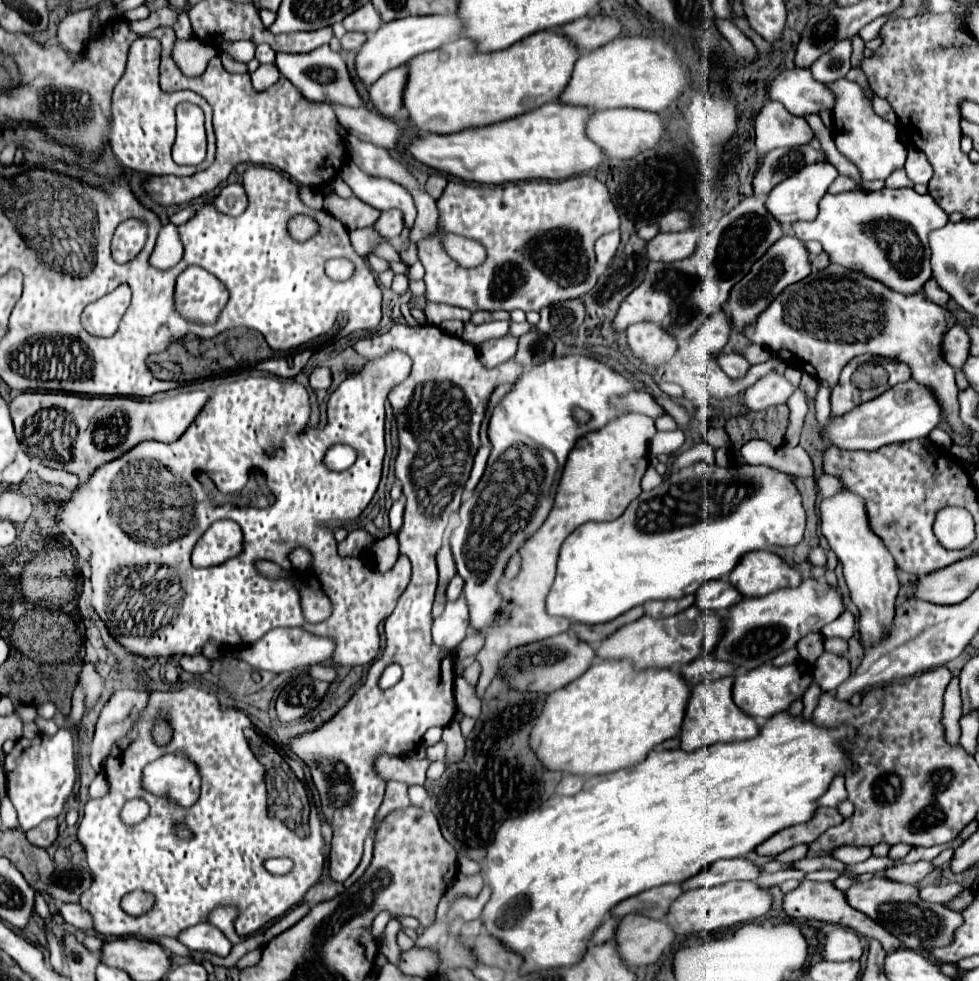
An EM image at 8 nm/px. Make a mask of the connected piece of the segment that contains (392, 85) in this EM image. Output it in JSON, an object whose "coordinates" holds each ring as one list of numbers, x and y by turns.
{"coordinates":[[400,66,386,72,370,86,370,98,378,112,392,118,404,108,404,90,408,82,408,68]]}

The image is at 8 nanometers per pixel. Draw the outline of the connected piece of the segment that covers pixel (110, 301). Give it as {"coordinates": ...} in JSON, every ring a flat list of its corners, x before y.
{"coordinates":[[127,284,118,286,82,312,82,326,94,336,112,336,131,302,131,289]]}

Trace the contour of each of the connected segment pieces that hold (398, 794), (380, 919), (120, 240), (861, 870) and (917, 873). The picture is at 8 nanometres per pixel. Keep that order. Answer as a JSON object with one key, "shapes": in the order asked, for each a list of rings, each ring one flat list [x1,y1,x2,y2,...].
{"shapes":[[[386,782,386,796,384,796,384,802,376,814,376,824,374,828,382,822,384,816,388,816,390,812,398,810,398,808,406,808,410,804,410,798,408,798,408,784,404,782]],[[386,910,386,912,380,912,376,918,374,918,374,922,372,922,372,932,374,932,374,936,376,938,380,938,382,934,384,934,384,928,386,928,386,924,392,920,392,914]],[[132,219,122,222,114,233,111,252,118,263,134,260,146,244,146,224,142,220]],[[870,856,866,862,862,862,862,864,854,864,854,866,850,866,854,872,858,872,858,874,866,874,866,872,872,872,872,874,876,874,876,872,882,872,884,868,888,868,890,866,890,858,876,858,876,856]],[[920,860,920,862,914,862,914,864,898,864,898,866,892,866,884,872,884,876,890,876,898,882,906,882,906,884,920,884,920,880,924,876,928,876,930,872,934,872,934,864,928,862,928,860]]]}

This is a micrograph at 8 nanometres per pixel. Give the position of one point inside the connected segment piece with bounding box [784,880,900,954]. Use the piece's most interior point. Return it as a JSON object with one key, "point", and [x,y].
{"point":[816,900]}

